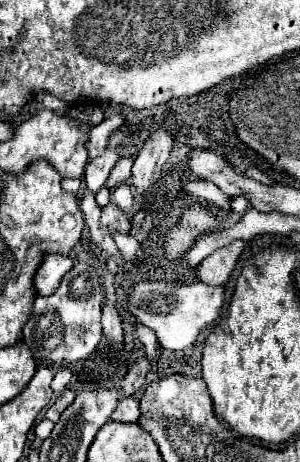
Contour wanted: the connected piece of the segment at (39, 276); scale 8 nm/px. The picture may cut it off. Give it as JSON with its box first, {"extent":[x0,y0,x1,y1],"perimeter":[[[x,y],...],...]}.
{"extent":[34,255,78,295],"perimeter":[[[44,255],[42,265],[34,277],[34,287],[38,295],[52,295],[58,289],[62,277],[74,267],[78,259],[72,255]]]}

